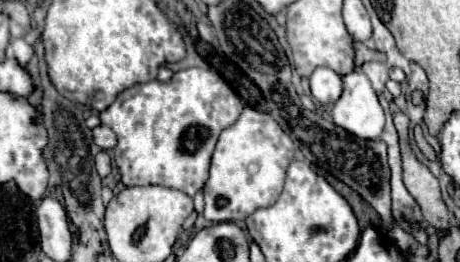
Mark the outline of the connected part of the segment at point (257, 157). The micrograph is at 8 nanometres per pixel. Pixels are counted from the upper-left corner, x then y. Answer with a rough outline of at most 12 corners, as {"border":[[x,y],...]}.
{"border":[[251,107],[219,135],[205,219],[271,207],[295,143]]}

